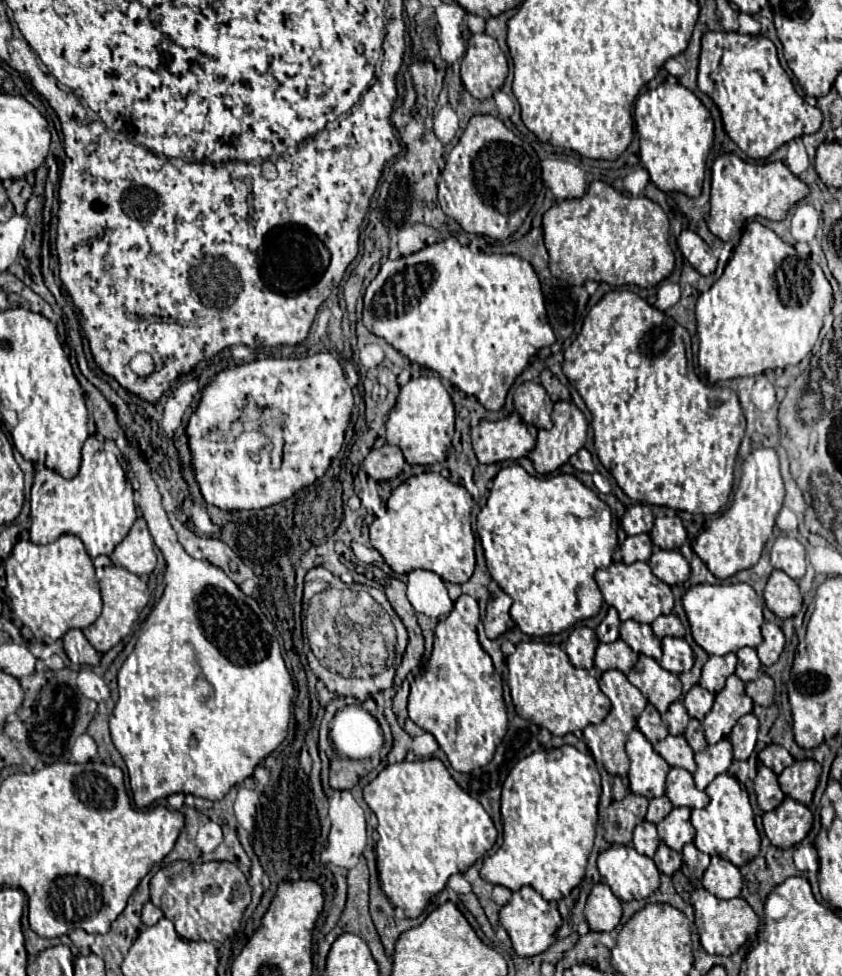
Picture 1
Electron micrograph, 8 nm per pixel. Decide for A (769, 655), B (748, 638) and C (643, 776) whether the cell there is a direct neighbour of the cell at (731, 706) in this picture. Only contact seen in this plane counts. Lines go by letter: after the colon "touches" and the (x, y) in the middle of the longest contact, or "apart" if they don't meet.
A: apart
B: apart
C: apart

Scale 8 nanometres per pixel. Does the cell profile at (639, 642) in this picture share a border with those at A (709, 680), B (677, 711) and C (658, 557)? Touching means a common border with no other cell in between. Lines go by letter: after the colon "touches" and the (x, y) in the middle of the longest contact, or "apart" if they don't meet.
A: apart
B: apart
C: apart

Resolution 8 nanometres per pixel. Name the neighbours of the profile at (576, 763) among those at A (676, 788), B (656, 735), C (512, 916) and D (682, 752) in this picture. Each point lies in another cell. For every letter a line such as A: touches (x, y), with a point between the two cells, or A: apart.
A: apart
B: apart
C: touches (535, 891)
D: apart

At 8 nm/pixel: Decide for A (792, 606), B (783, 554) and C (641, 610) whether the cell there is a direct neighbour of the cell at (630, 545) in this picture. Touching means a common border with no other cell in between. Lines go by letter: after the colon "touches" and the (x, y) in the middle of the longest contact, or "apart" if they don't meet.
A: apart
B: apart
C: touches (633, 562)

